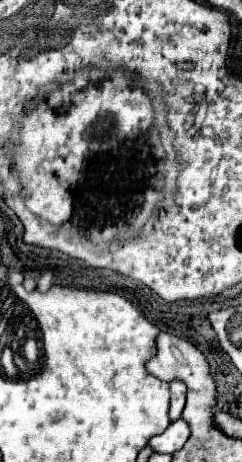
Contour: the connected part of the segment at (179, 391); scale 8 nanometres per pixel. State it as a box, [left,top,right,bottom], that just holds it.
[169,381,185,421]

